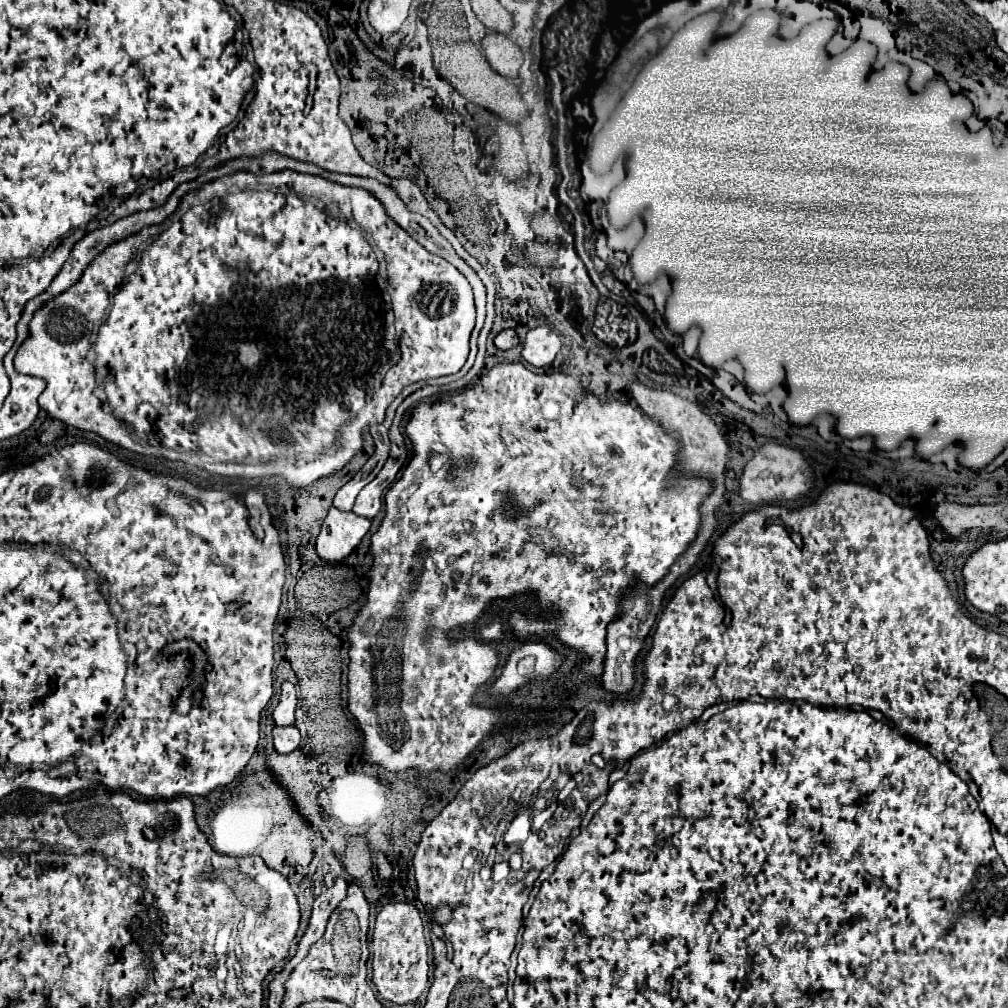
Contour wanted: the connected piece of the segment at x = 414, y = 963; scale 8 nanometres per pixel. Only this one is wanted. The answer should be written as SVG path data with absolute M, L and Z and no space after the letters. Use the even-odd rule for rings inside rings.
M388 902L376 916L372 934L372 982L378 994L394 1004L410 1004L420 998L428 986L428 946L424 926L414 904Z

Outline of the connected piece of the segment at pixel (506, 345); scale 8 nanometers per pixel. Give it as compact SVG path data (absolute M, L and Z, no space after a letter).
M506 328L506 330L502 330L502 332L494 338L494 344L496 344L496 348L500 348L500 350L510 350L510 348L514 348L514 346L518 344L518 334L516 334L512 328Z

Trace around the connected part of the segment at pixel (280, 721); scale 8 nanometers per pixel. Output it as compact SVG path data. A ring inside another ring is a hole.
M292 682L282 684L282 694L280 702L274 708L272 716L278 726L292 726L294 724L294 710L296 710L296 686Z

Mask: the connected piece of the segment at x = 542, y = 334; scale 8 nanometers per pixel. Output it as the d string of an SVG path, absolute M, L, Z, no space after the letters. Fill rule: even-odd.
M538 326L538 328L532 328L526 334L522 356L532 366L548 368L548 366L552 366L552 362L554 362L556 354L560 352L560 348L562 348L560 336L548 326Z

